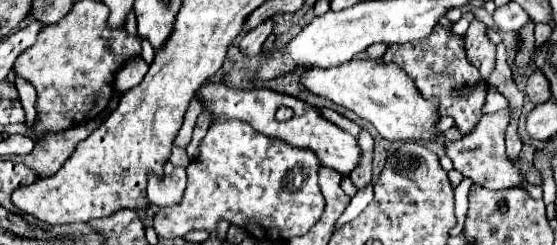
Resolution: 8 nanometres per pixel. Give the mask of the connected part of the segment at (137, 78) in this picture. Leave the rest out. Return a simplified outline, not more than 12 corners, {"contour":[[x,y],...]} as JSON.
{"contour":[[141,57],[131,59],[115,77],[115,89],[123,95],[139,85],[147,73]]}

